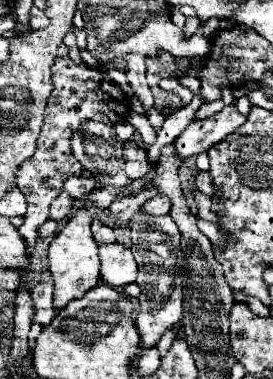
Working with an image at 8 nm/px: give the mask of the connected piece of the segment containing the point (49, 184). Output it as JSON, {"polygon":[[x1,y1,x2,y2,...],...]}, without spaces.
{"polygon":[[57,56,51,70,53,70,53,92,45,108,41,134,37,138,37,150,29,160,25,160,23,166,19,166,17,172,17,188,23,192,27,200,25,222,19,228,19,234,23,236,23,240,27,240,27,252,33,252,35,242,39,240,37,230,45,220,49,220,49,206,63,190,63,182,69,176,83,174,83,164,73,156,69,144,73,132,79,130,81,124,87,120,97,120,115,126,119,122,125,122,131,110,129,98,113,82,113,78,109,78,109,74,103,68,77,66,69,56]]}

